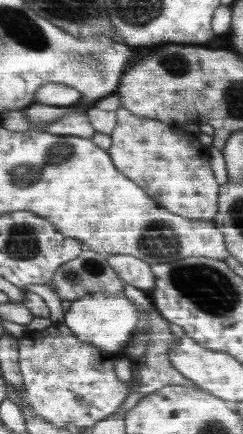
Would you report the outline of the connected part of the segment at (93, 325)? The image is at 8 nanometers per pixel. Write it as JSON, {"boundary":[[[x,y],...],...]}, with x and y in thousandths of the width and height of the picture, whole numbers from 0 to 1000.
{"boundary":[[[510,673],[486,677],[379,677],[337,682],[296,696],[288,714],[267,719],[263,747],[296,760],[305,774],[346,793],[440,806],[457,813],[498,813],[514,806],[551,758],[576,737],[564,719],[568,703],[535,691]]]}

